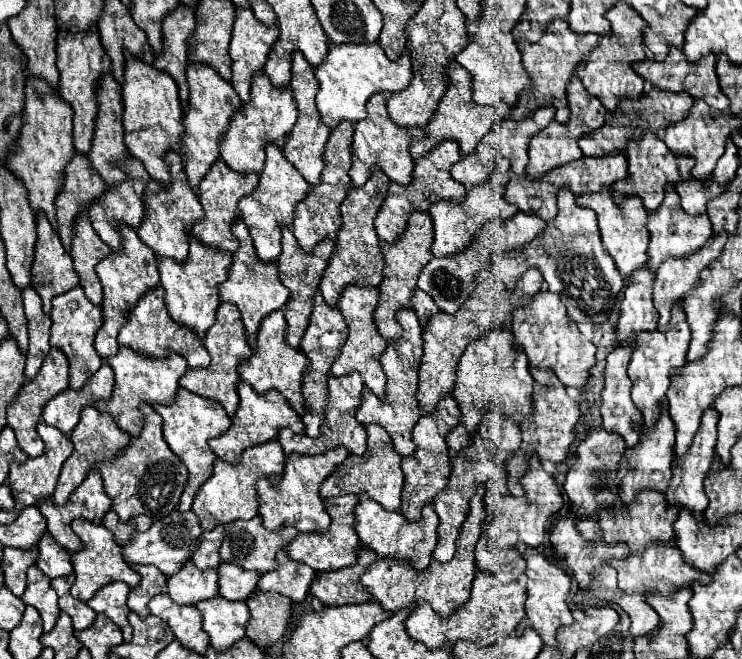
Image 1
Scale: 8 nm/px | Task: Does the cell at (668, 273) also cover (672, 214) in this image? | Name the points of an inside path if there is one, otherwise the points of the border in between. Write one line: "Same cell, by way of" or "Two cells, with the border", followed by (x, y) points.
Two cells, with the border (655, 275), (665, 260), (672, 257), (686, 258), (695, 254), (697, 250), (702, 250), (713, 234)

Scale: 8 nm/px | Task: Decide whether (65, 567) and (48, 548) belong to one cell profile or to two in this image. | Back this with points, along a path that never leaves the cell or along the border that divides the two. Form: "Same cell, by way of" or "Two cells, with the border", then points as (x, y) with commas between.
Same cell, by way of (55, 559)

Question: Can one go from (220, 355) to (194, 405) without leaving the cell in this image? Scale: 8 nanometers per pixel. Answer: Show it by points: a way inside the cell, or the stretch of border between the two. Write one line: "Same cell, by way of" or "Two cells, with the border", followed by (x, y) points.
Two cells, with the border (180, 387), (189, 390), (189, 392), (197, 396), (201, 396), (201, 398), (208, 398), (209, 400), (219, 402), (227, 411), (229, 418), (232, 419)

